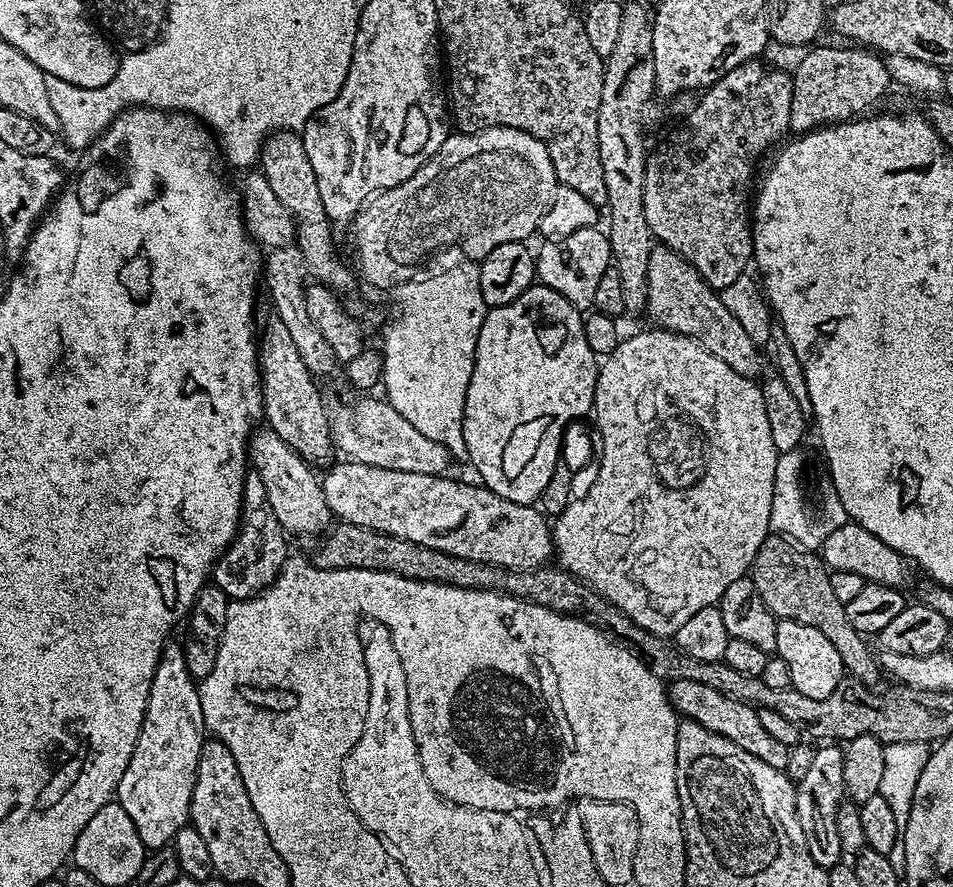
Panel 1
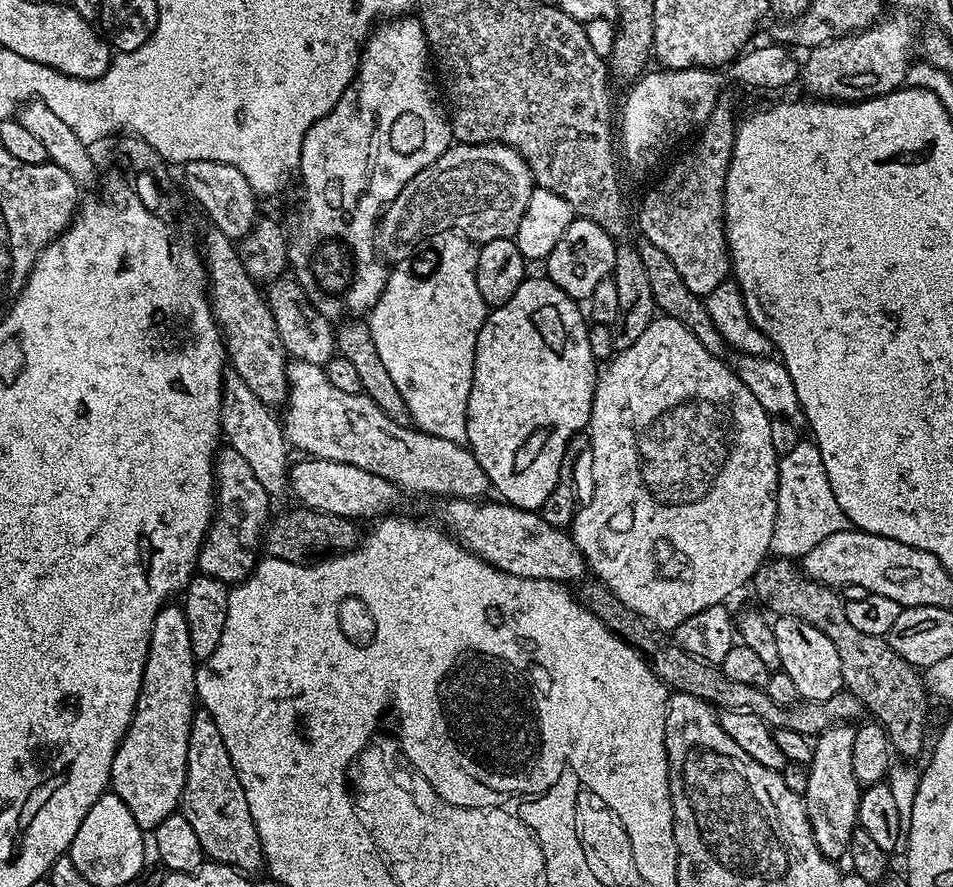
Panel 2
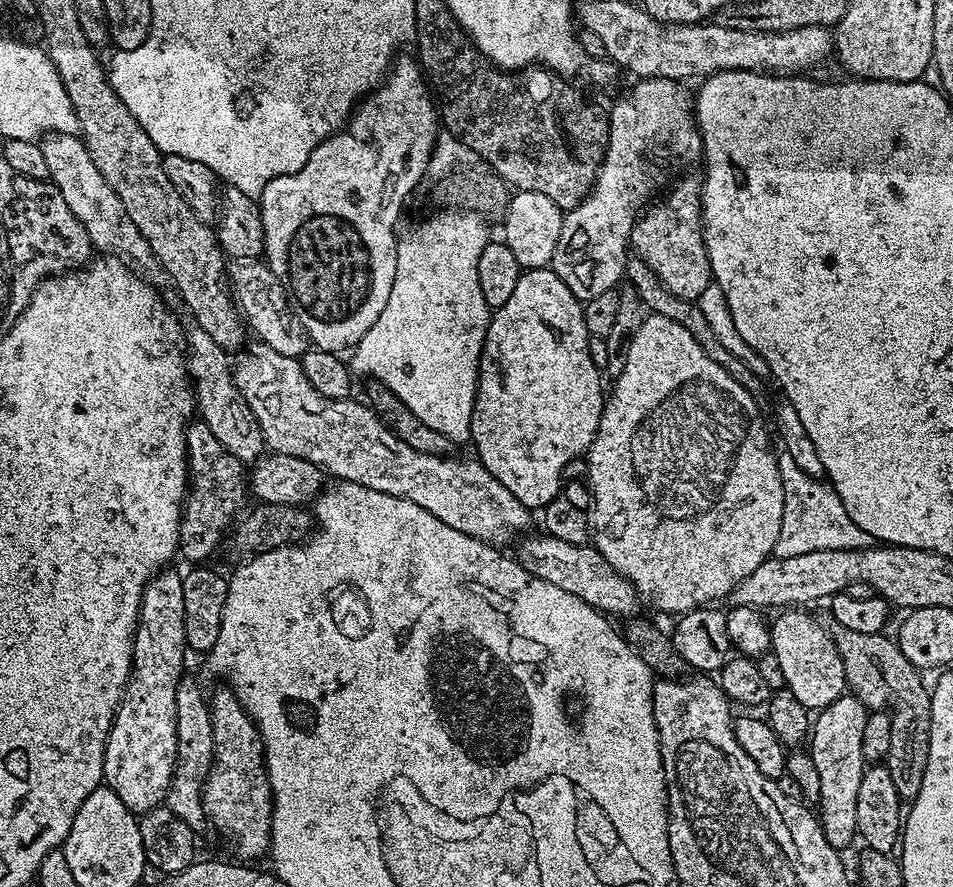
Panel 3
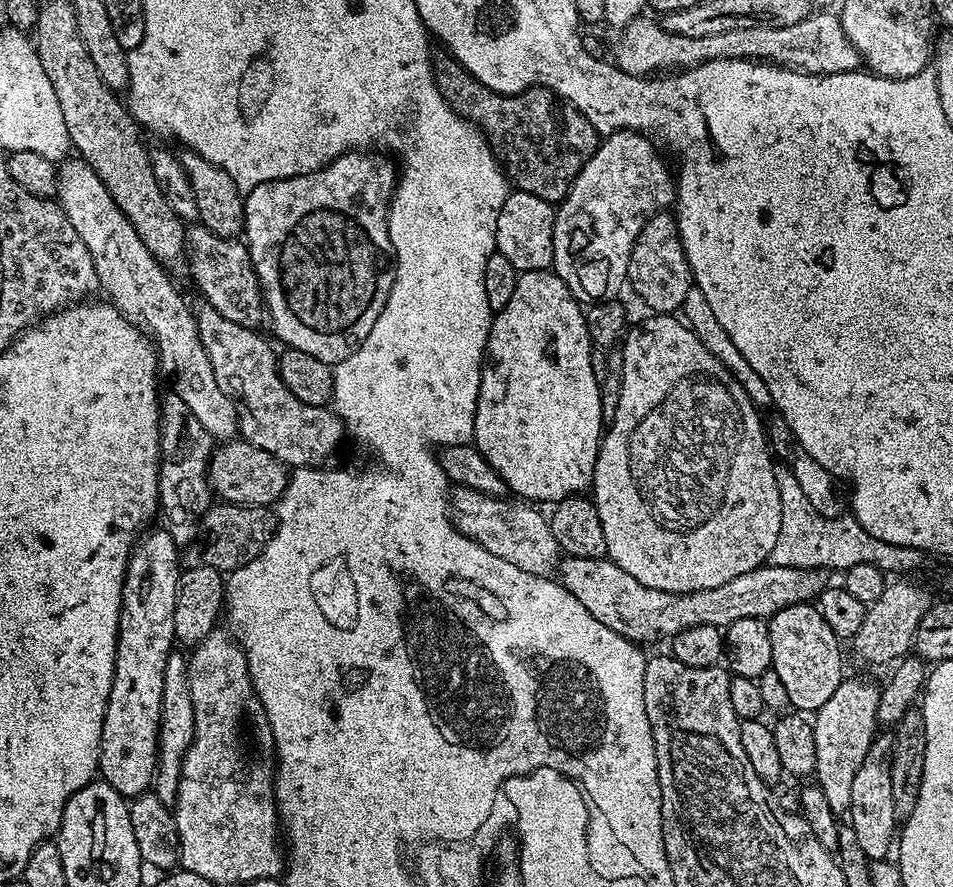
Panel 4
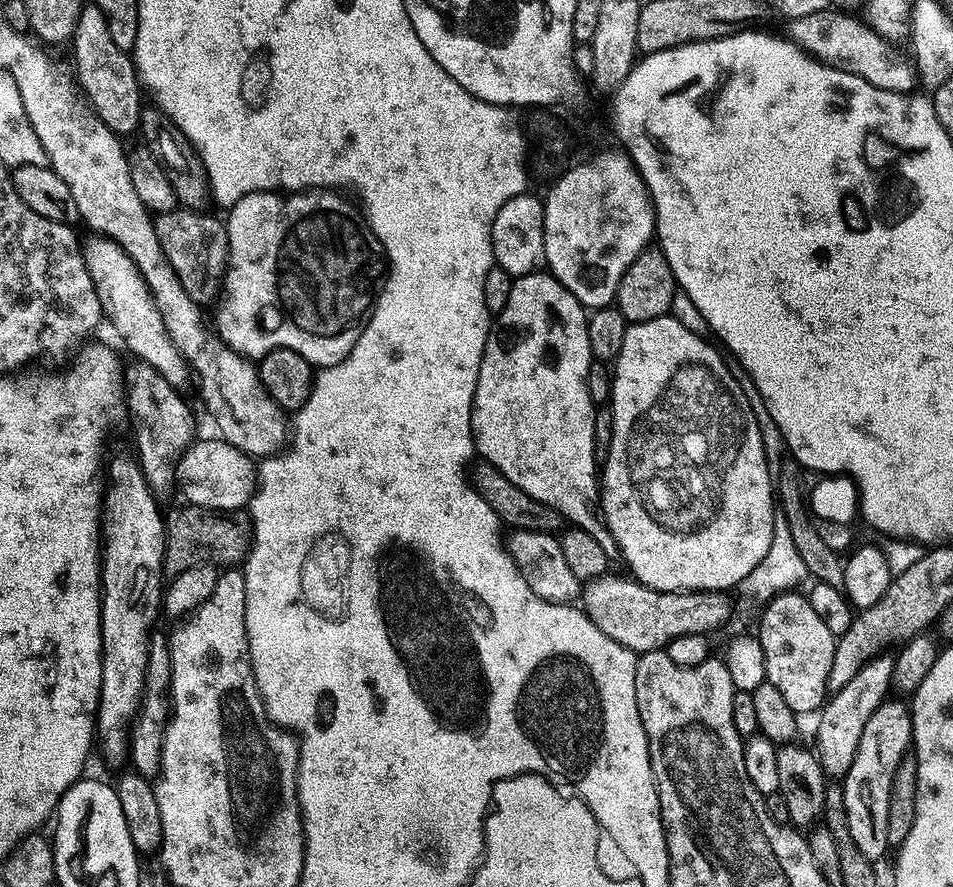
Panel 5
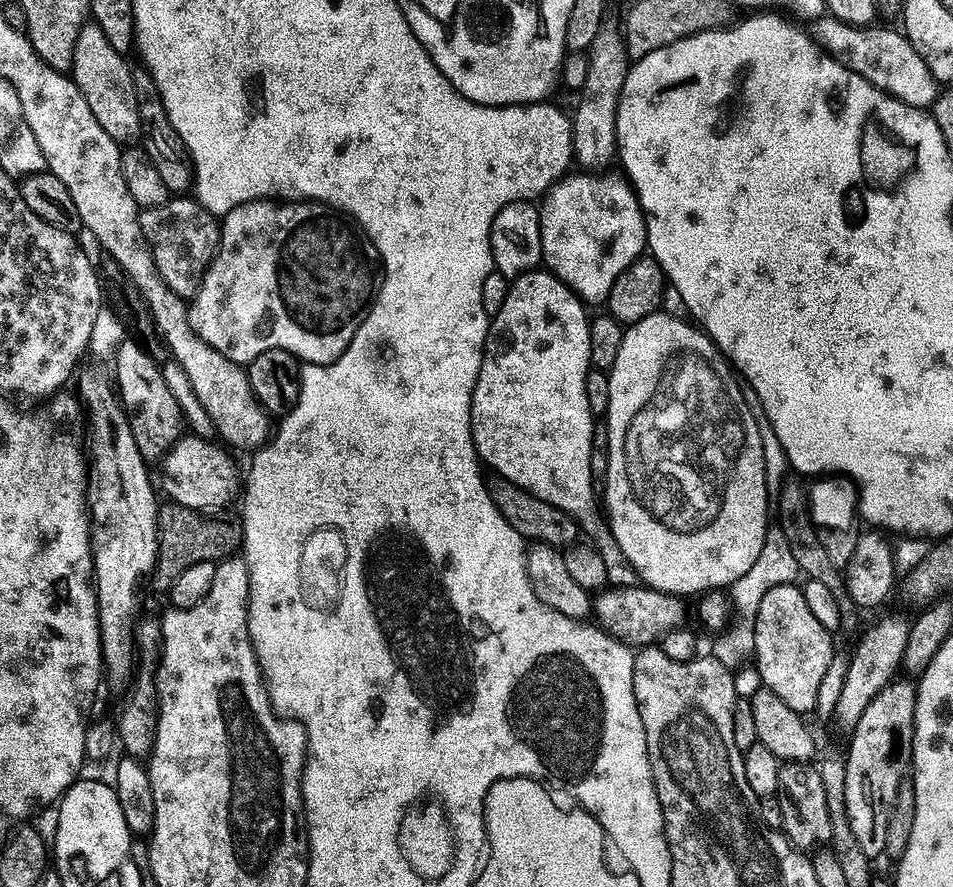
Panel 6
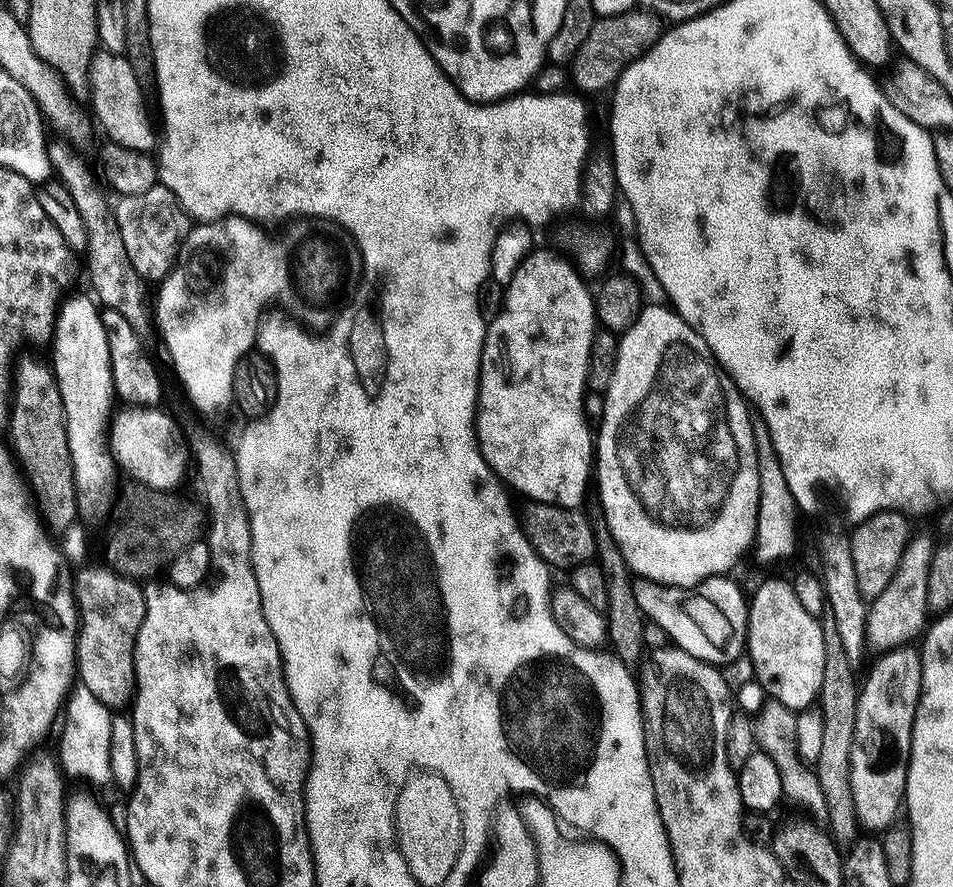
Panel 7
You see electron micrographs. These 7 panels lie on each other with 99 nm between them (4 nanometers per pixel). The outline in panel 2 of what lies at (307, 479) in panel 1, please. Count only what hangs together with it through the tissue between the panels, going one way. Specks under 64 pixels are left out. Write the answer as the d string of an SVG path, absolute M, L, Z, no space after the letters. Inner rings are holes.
M236 374L225 379L222 384L224 403L222 405L222 415L220 426L223 439L227 447L238 450L242 458L246 458L246 463L258 476L258 482L269 494L285 491L288 488L288 470L290 459L290 445L284 439L284 430L279 419L272 417L273 409L262 401L250 390L249 381L245 377Z

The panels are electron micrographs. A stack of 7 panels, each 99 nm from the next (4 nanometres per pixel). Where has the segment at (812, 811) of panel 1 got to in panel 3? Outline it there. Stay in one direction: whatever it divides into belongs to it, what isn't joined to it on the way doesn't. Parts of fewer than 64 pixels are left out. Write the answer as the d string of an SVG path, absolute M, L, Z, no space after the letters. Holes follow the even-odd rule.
M851 694L837 698L833 704L819 709L817 718L810 728L810 751L814 767L818 770L818 819L826 842L837 850L845 850L857 839L856 810L858 806L858 786L866 761L862 754L862 738L869 709Z

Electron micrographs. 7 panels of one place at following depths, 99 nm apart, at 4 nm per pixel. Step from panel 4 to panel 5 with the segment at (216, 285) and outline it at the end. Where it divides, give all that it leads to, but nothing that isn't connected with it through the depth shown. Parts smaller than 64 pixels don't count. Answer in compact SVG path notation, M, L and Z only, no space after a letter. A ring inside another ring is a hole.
M177 206L170 212L159 213L155 217L156 233L158 234L158 242L162 246L165 254L172 254L168 260L168 265L174 270L174 274L182 282L182 286L186 290L186 294L190 294L190 298L195 301L201 299L200 296L212 296L216 290L218 292L218 284L216 288L216 280L223 281L228 268L228 230L223 223L220 224L214 217L208 216L207 211L194 212L186 214L186 207Z

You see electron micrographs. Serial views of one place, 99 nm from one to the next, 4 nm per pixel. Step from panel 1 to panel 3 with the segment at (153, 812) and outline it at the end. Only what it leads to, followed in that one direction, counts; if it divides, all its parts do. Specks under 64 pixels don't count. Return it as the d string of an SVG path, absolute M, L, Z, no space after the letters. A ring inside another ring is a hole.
M161 571L153 575L152 579L144 586L144 592L140 595L140 617L136 619L136 635L132 637L132 670L128 674L128 683L124 685L124 696L116 708L116 717L112 720L112 728L108 732L108 741L104 744L104 778L103 783L118 798L122 798L124 805L134 814L149 812L151 808L159 808L165 803L166 793L172 786L172 770L176 766L176 688L180 685L184 668L184 611L182 610L182 579L179 575Z

